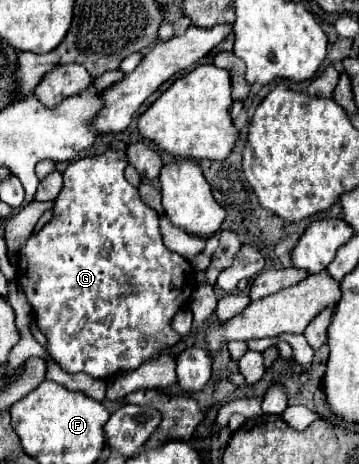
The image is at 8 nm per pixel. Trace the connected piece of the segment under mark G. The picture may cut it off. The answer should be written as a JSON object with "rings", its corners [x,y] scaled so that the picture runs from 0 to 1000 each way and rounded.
{"rings":[[[312,319],[262,341],[195,349],[173,375],[178,405],[156,427],[150,466],[56,539],[45,591],[95,664],[111,716],[134,733],[145,772],[178,802],[234,802],[279,819],[373,797],[462,750],[457,741],[479,746],[501,733],[474,707],[474,690],[529,651],[546,603],[529,565],[451,526],[440,457],[407,444],[384,409],[345,384],[351,353],[351,328]]]}

